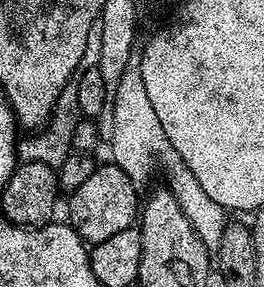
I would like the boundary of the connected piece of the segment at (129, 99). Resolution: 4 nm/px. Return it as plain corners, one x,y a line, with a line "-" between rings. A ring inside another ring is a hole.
140,50
131,51
122,76
112,88
111,115
112,111
112,162
116,163
119,169
123,169
123,173
127,173
127,177
131,177
131,181
138,185
144,185
152,177
157,163
165,163
165,175
169,178
168,190
173,192
187,221
191,221
191,225
197,230
197,236
204,241
205,250
216,253
221,247
221,238
225,232
226,208
217,206
211,201
211,197
207,197
207,193
203,193
199,181
191,173
191,169
187,169
187,165
171,145
167,133
163,133
163,125
159,125
159,117
155,117
155,109
151,105
151,100
147,98
147,88
143,85

